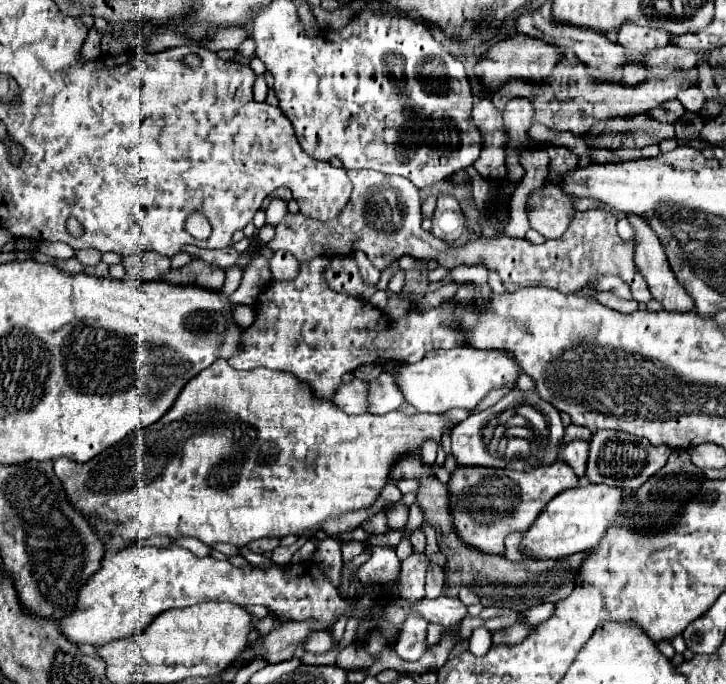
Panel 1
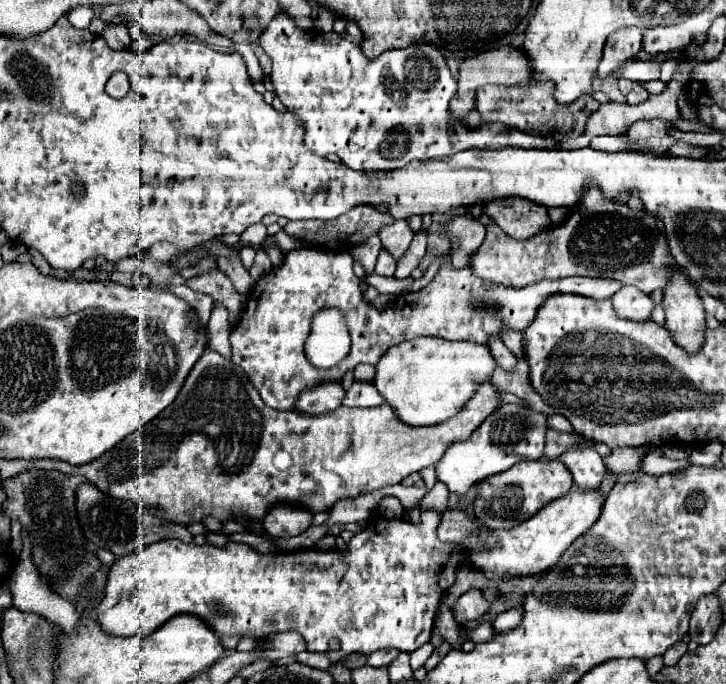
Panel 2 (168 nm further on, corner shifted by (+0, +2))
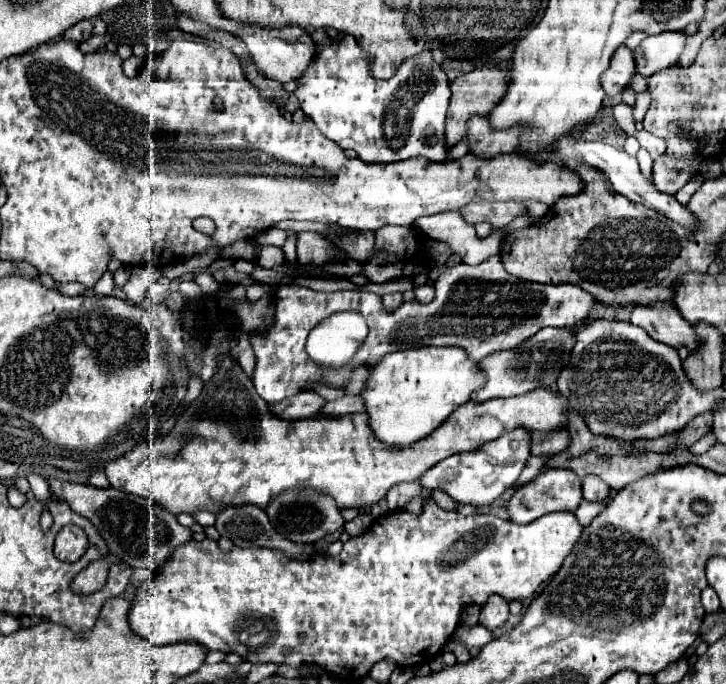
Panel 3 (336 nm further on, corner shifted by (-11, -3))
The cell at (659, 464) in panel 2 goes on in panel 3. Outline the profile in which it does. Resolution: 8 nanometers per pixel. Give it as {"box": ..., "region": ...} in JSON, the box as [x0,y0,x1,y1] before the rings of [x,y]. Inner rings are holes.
{"box":[575,490,615,526],"region":[[[611,490],[609,498],[601,500],[601,502],[587,502],[587,500],[583,500],[583,502],[579,504],[579,508],[575,510],[579,522],[583,522],[583,526],[589,526],[589,524],[593,522],[593,518],[597,518],[597,516],[605,510],[605,506],[609,504],[609,500],[611,500],[613,496],[615,496],[615,490]]]}

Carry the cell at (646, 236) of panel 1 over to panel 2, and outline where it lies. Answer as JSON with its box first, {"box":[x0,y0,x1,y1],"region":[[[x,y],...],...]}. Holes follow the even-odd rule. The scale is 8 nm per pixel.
{"box":[662,273,706,353],"region":[[[672,273],[664,291],[662,307],[666,311],[666,329],[684,351],[698,353],[700,345],[704,345],[706,311],[694,283],[680,273]]]}

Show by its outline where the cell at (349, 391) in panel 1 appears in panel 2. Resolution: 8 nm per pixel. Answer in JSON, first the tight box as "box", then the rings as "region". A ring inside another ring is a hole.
{"box":[296,383,344,415],"region":[[[328,383],[328,385],[318,385],[316,389],[304,389],[304,393],[300,393],[300,397],[296,399],[296,411],[308,415],[328,413],[340,407],[342,397],[344,389],[340,383]]]}

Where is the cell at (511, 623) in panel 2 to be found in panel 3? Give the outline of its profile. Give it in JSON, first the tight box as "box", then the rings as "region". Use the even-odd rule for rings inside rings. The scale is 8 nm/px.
{"box":[455,624,495,648],"region":[[[477,624],[477,626],[473,626],[473,628],[461,626],[461,628],[455,630],[455,636],[457,636],[459,640],[463,640],[463,644],[465,644],[467,648],[483,648],[487,642],[491,642],[491,640],[495,638],[493,632],[487,630],[485,626],[481,626],[481,624]]]}

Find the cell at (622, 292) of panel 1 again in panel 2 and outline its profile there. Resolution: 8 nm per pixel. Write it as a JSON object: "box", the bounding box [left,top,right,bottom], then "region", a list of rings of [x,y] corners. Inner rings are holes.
{"box":[230,249,622,409],"region":[[[300,249],[286,253],[284,263],[260,277],[248,293],[244,315],[230,335],[232,361],[246,371],[266,405],[274,409],[292,409],[302,389],[340,381],[342,375],[352,371],[358,363],[376,365],[384,351],[400,341],[430,335],[488,345],[490,339],[502,337],[504,329],[524,333],[524,329],[528,329],[528,325],[534,321],[540,305],[550,295],[570,293],[600,301],[610,299],[620,287],[622,285],[616,281],[590,277],[564,277],[556,281],[538,281],[524,287],[496,285],[494,281],[476,277],[470,265],[464,269],[454,269],[450,261],[444,261],[424,289],[418,293],[400,295],[390,303],[388,309],[380,311],[362,301],[362,289],[358,289],[358,277],[352,271],[350,252]],[[324,307],[336,307],[344,313],[352,337],[352,351],[340,365],[332,369],[316,369],[304,355],[304,341],[308,339],[312,317]]]}

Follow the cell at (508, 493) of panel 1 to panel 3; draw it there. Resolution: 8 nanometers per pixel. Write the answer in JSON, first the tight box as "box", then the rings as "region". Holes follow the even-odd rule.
{"box":[507,468,583,524],"region":[[[549,468],[543,474],[539,474],[535,480],[531,480],[529,484],[515,488],[515,494],[507,502],[507,514],[509,514],[509,520],[515,524],[529,524],[551,512],[577,510],[581,500],[583,500],[581,478],[569,468]]]}

